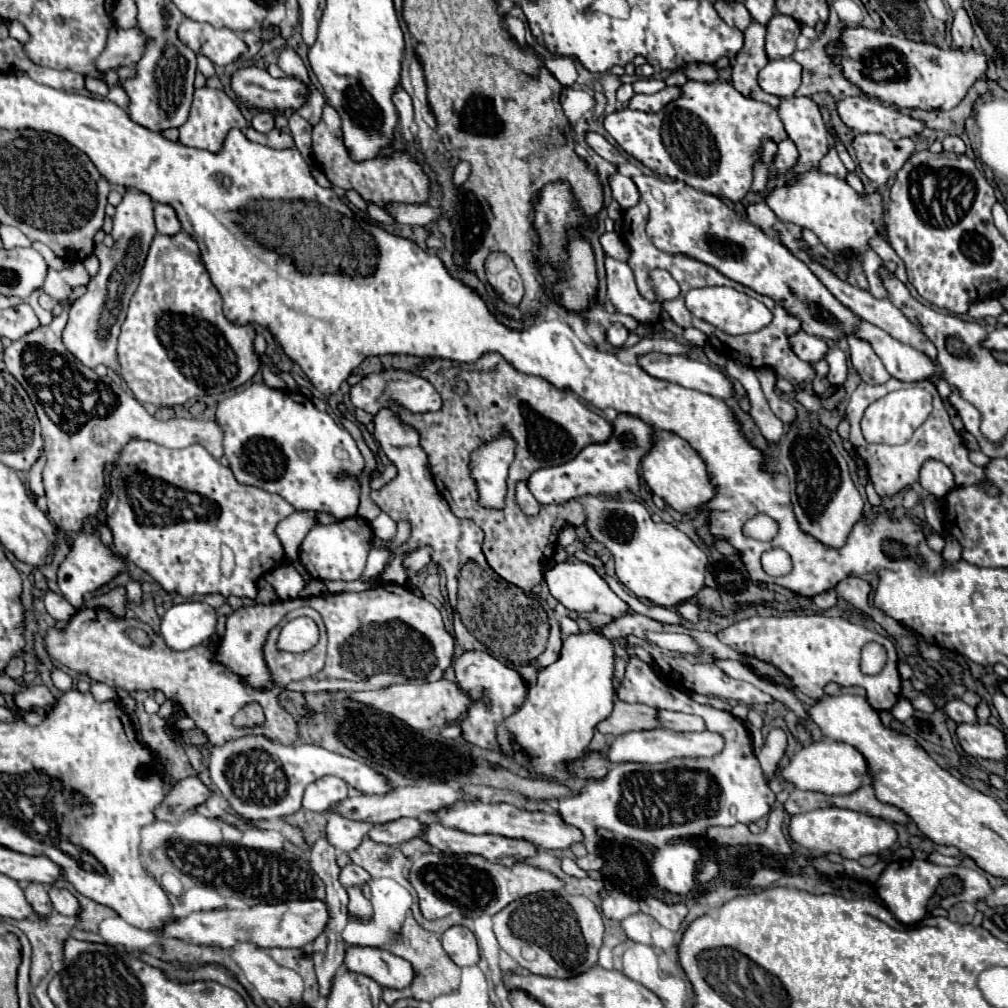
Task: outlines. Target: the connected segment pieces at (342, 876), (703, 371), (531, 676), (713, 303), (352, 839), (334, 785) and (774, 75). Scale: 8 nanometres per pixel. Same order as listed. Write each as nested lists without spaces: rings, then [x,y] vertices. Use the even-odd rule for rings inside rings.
[[[345,865],[341,871],[339,871],[339,881],[341,885],[357,885],[361,887],[363,883],[367,883],[371,877],[365,869],[361,869],[359,865]]]
[[[649,353],[639,357],[639,365],[653,377],[677,383],[681,387],[697,389],[711,397],[729,399],[735,389],[733,381],[709,363],[695,361],[687,355],[663,355],[663,353]]]
[[[537,659],[537,663],[529,663],[529,665],[525,665],[525,667],[519,669],[519,675],[523,677],[523,683],[525,683],[527,687],[535,685],[535,679],[537,679],[537,667],[539,667],[539,659]]]
[[[703,287],[703,289],[691,289],[685,295],[685,307],[699,319],[715,325],[727,335],[743,335],[743,333],[755,333],[763,327],[767,327],[773,319],[773,313],[757,299],[749,297],[747,293],[739,293],[731,287]]]
[[[329,815],[325,837],[333,847],[349,853],[359,847],[359,843],[371,831],[371,827],[373,825],[365,821],[349,821],[339,815]]]
[[[323,777],[307,785],[303,795],[303,807],[315,813],[325,813],[333,803],[347,797],[347,783],[337,777]]]
[[[791,57],[771,59],[759,71],[759,85],[763,91],[777,97],[793,97],[797,87],[801,85],[801,71],[803,67]]]

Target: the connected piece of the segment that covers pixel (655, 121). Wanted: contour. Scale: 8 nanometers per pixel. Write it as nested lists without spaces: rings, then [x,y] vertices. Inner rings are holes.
[[[719,77],[717,81],[689,81],[681,87],[681,97],[665,105],[659,113],[643,113],[643,111],[631,111],[621,109],[605,117],[603,121],[607,133],[617,141],[617,145],[649,167],[651,171],[683,181],[703,193],[711,193],[715,197],[727,199],[731,203],[741,201],[751,183],[753,183],[753,165],[757,163],[759,149],[767,139],[773,139],[775,143],[787,139],[787,133],[783,129],[783,123],[775,111],[775,107],[755,101],[751,97],[743,97],[727,79]]]

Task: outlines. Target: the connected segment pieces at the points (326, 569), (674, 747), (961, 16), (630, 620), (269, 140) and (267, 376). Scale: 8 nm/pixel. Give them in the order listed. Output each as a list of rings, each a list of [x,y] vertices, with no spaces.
[[[351,517],[347,521],[337,521],[331,525],[313,527],[301,543],[299,559],[307,567],[313,579],[333,579],[333,581],[355,581],[365,569],[367,553],[371,551],[373,531],[369,523],[361,517]]]
[[[645,729],[645,731],[635,731],[635,733],[625,733],[623,737],[613,737],[609,747],[607,747],[607,759],[611,763],[625,763],[625,761],[635,761],[635,763],[665,763],[673,757],[713,757],[723,749],[723,737],[711,731],[701,731],[701,733],[679,733],[679,731],[669,731],[669,729]]]
[[[959,7],[955,11],[953,25],[951,25],[951,35],[953,35],[953,45],[959,47],[959,49],[969,49],[973,45],[975,31],[973,31],[971,19],[967,17],[967,11],[963,7]]]
[[[625,615],[625,617],[617,617],[611,619],[609,623],[599,625],[599,631],[607,637],[607,639],[625,639],[629,635],[641,637],[645,639],[645,631],[681,631],[677,625],[661,625],[659,621],[647,617],[647,615]]]
[[[271,129],[271,133],[245,133],[245,136],[253,142],[263,143],[267,147],[273,149],[285,149],[285,147],[293,147],[293,137],[287,135],[285,131],[279,129]]]
[[[263,363],[263,367],[261,367],[261,371],[263,371],[263,379],[265,379],[265,383],[269,385],[269,387],[273,387],[273,389],[286,389],[286,384],[284,381],[277,376],[277,373],[267,365],[267,363]]]

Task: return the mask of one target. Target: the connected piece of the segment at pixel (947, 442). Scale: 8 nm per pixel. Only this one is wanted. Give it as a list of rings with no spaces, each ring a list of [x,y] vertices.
[[[889,379],[887,383],[883,385],[867,385],[867,383],[859,383],[859,387],[853,391],[847,407],[845,407],[845,413],[847,417],[851,417],[851,430],[849,440],[853,443],[855,451],[865,459],[865,465],[869,469],[869,475],[871,475],[871,481],[875,485],[875,491],[881,495],[881,497],[891,497],[895,495],[897,491],[901,491],[903,487],[911,487],[915,481],[917,481],[917,475],[919,475],[919,469],[921,465],[927,461],[927,459],[937,459],[937,461],[943,461],[947,467],[951,467],[953,471],[953,477],[955,477],[955,485],[957,487],[969,487],[969,485],[985,485],[987,483],[987,473],[985,473],[985,467],[977,467],[969,461],[969,451],[967,447],[963,445],[963,439],[961,435],[955,433],[953,425],[951,425],[951,419],[949,419],[949,413],[947,409],[943,407],[941,403],[941,397],[935,389],[935,385],[931,381],[919,381],[917,383],[919,387],[931,391],[933,395],[933,413],[927,417],[927,421],[913,433],[913,437],[903,443],[903,445],[873,445],[873,443],[867,443],[865,437],[861,435],[861,417],[865,413],[865,409],[877,401],[879,397],[891,393],[893,389],[905,389],[909,387],[909,383],[905,381],[899,381],[899,379]]]

